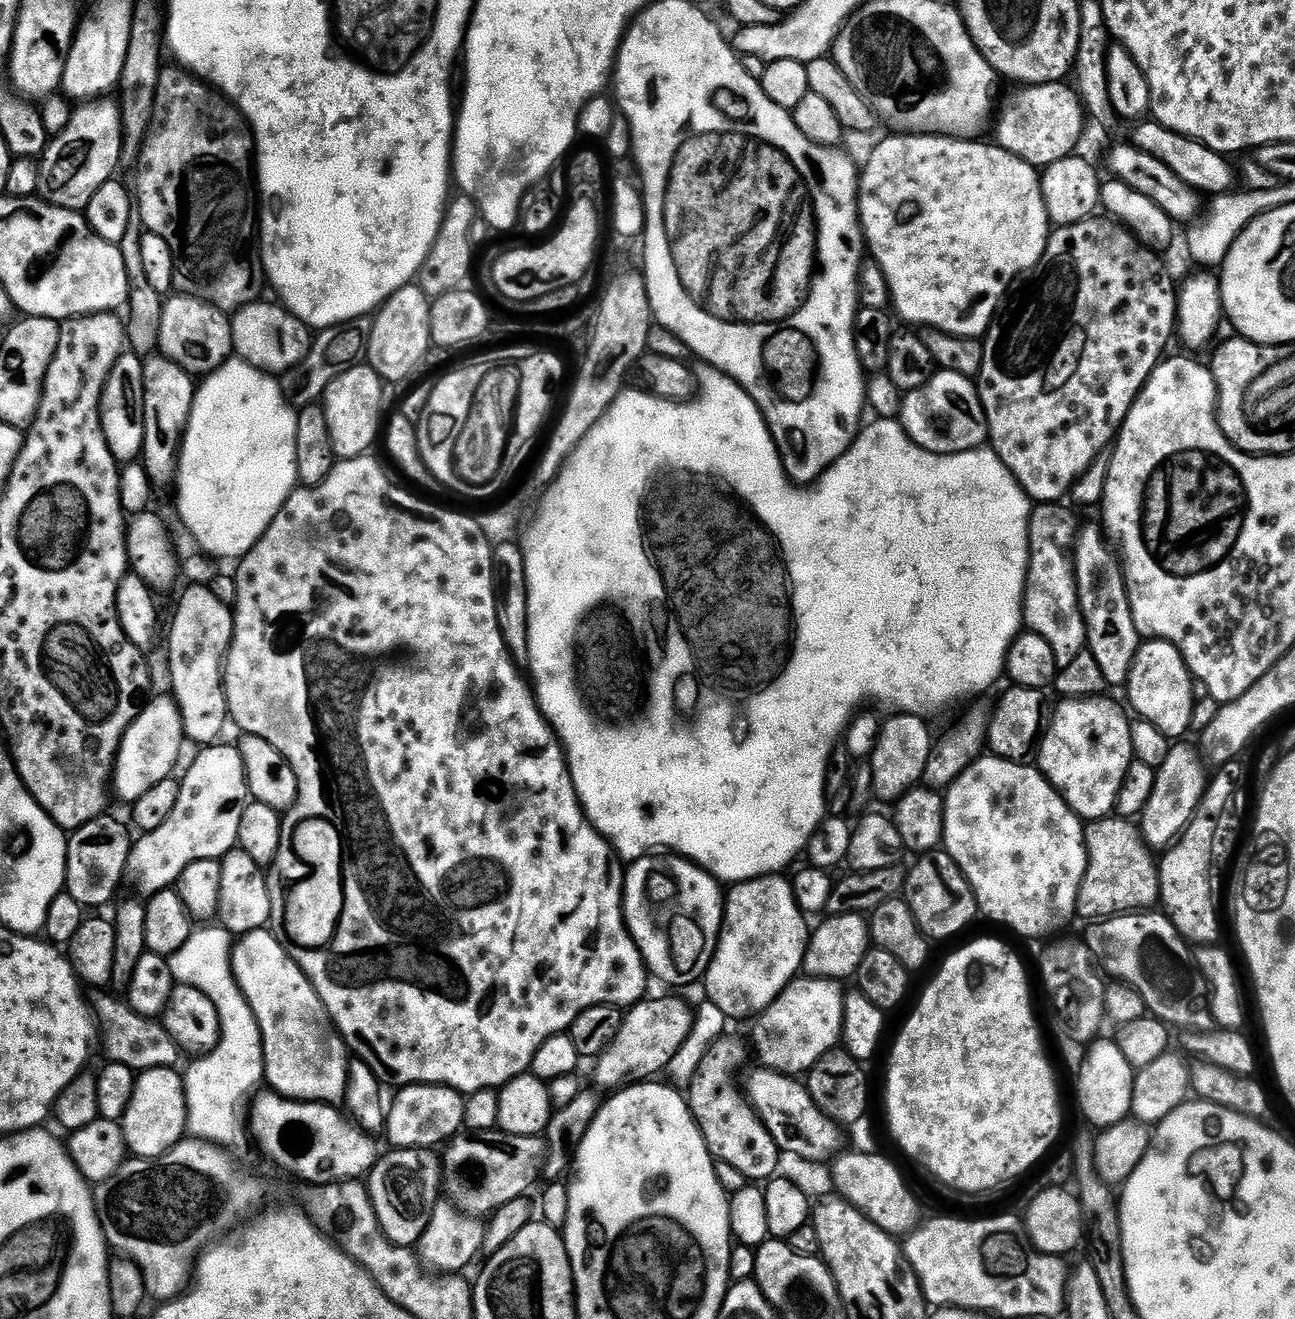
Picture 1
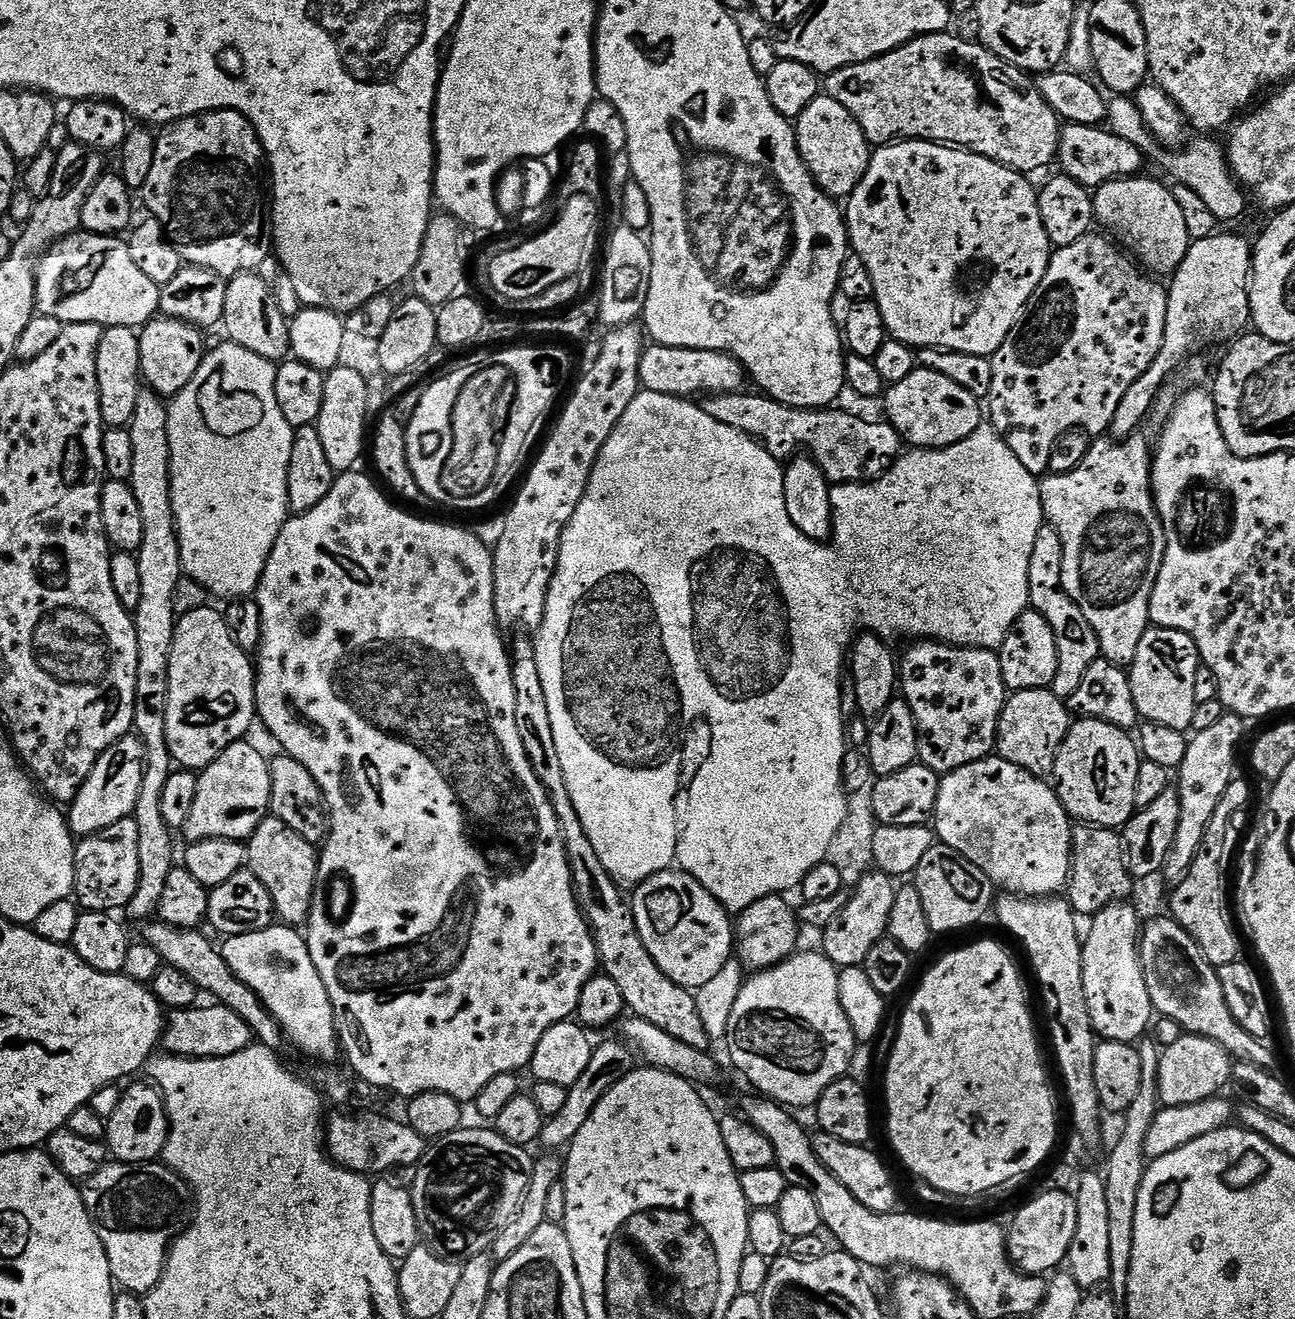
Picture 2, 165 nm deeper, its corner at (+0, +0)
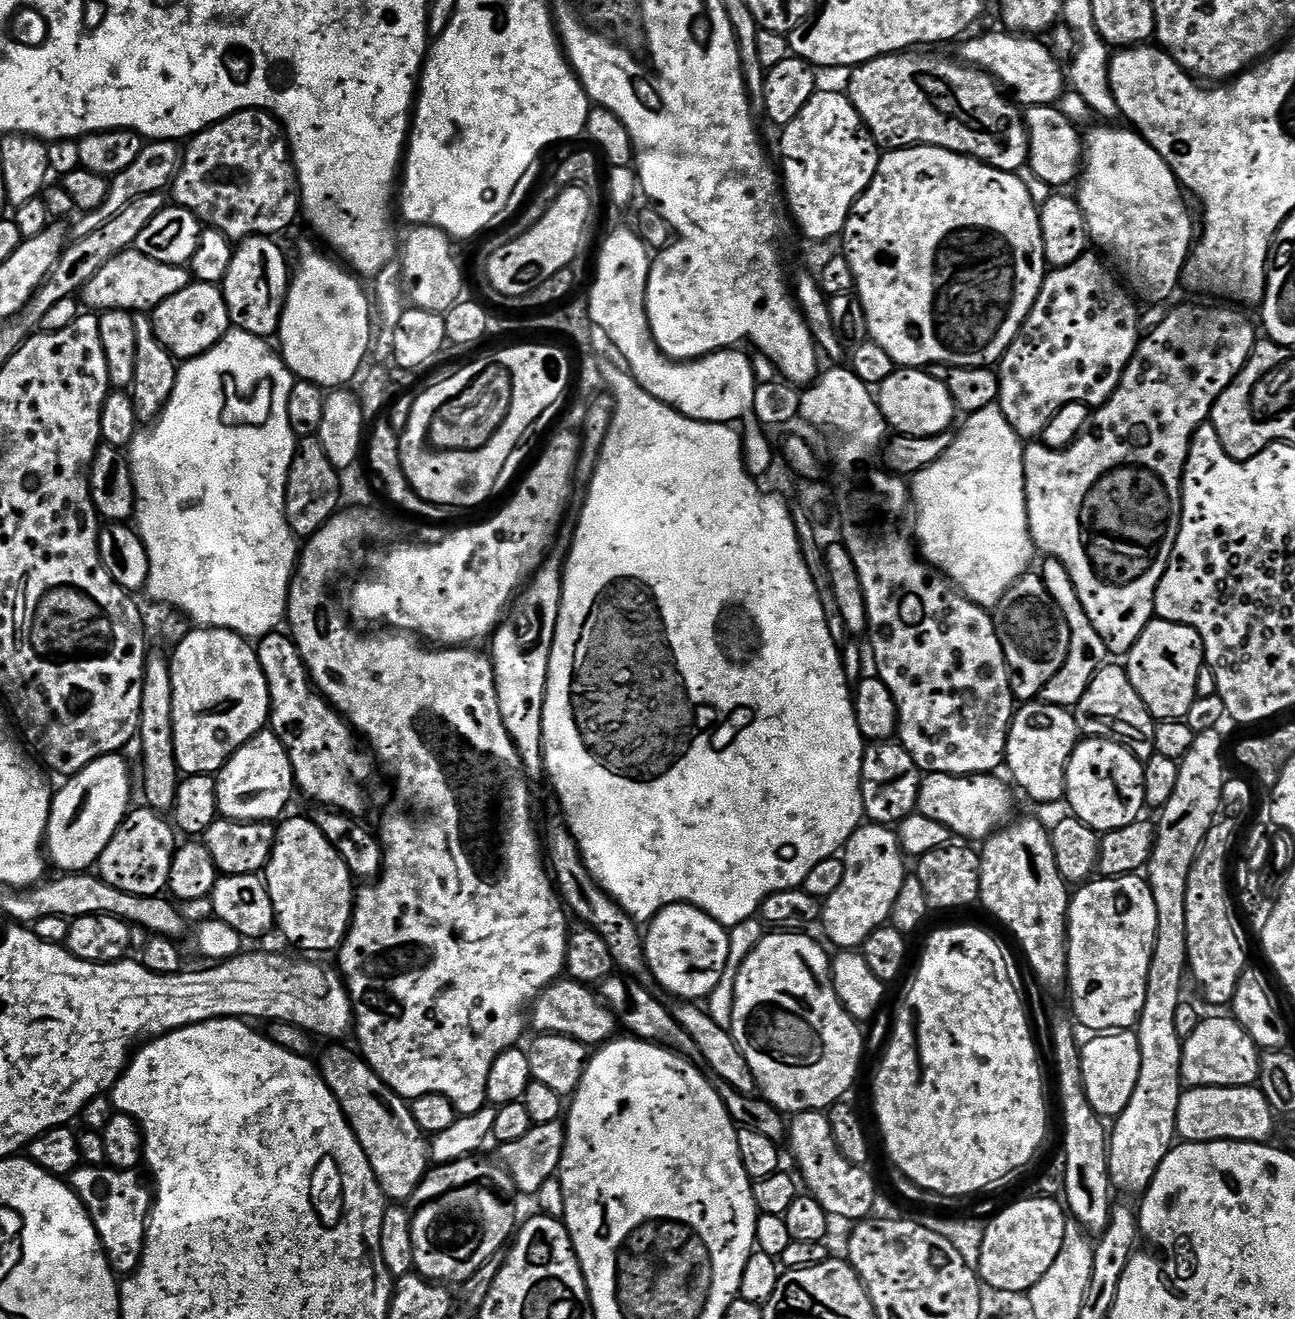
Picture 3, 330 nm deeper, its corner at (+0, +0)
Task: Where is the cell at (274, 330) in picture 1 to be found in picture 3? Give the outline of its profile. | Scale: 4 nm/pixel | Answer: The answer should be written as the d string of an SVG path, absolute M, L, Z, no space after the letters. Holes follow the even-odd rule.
M249 236L239 241L232 253L230 270L222 281L232 328L265 338L272 338L280 331L280 319L288 297L290 283L290 260L284 257L277 241L270 236Z

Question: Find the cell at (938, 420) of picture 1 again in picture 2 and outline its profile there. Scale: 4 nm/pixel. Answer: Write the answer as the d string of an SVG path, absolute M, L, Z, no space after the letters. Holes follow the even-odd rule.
M917 366L902 382L891 385L882 397L887 423L891 424L909 445L916 448L945 448L970 438L982 426L982 404L970 390L950 382L946 374Z

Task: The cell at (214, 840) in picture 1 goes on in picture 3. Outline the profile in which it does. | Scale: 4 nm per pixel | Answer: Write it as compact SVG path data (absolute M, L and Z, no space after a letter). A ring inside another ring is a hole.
M271 730L259 732L228 759L216 776L218 813L225 820L238 822L276 822L285 815L284 807L292 800L294 777L290 758L282 742Z

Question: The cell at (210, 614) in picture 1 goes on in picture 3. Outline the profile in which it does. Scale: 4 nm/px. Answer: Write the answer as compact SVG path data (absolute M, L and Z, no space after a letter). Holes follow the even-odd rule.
M196 626L179 645L171 649L170 663L174 698L174 754L181 773L184 776L211 776L219 773L225 762L246 741L265 731L270 720L272 703L268 683L266 674L262 674L255 647L236 632Z

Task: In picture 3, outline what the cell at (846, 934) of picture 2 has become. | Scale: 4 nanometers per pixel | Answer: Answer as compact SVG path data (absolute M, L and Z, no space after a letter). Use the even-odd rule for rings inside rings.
M864 822L844 845L842 859L842 882L823 901L819 923L824 924L827 943L832 943L833 949L860 950L874 930L885 927L892 919L894 901L902 891L906 875L906 857L900 849L899 835L889 825Z

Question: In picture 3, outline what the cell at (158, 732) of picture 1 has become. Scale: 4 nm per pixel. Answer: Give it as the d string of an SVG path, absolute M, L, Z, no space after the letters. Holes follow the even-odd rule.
M120 754L100 756L55 789L46 833L46 856L60 867L61 873L87 873L128 815L133 803L134 776L128 773L128 764L122 757Z

